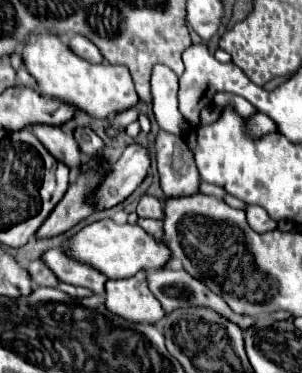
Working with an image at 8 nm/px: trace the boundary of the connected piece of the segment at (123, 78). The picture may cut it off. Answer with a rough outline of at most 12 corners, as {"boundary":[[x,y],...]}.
{"boundary":[[59,36],[23,46],[41,94],[105,120],[139,102],[125,66]]}

